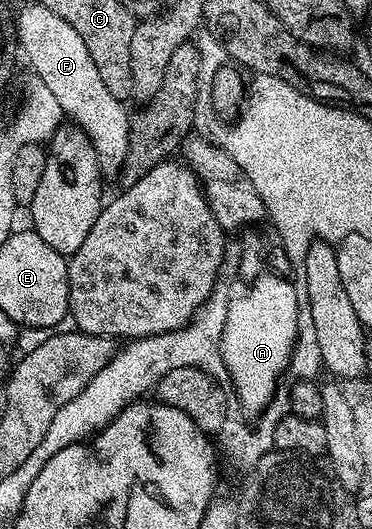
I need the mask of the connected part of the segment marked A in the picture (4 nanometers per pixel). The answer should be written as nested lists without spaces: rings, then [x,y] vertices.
[[[267,273],[257,275],[250,285],[252,286],[243,295],[232,300],[230,298],[226,302],[226,319],[219,349],[222,351],[222,358],[225,359],[230,384],[233,383],[235,387],[238,404],[249,409],[258,409],[267,407],[274,400],[272,397],[277,381],[281,373],[283,375],[288,368],[301,330],[301,295],[300,292],[298,295],[287,280]]]

